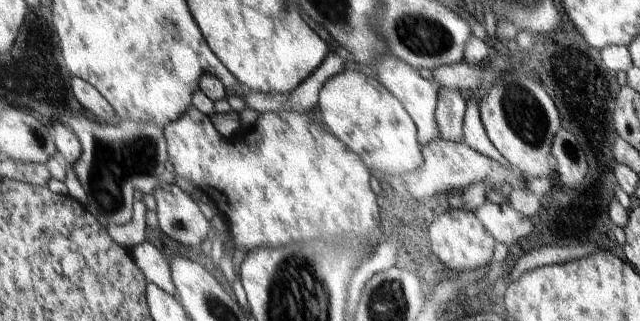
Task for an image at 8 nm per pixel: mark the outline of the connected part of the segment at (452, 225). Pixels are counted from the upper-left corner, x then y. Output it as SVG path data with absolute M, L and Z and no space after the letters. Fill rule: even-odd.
M451 208L450 211L438 215L430 225L430 241L434 255L438 255L440 261L444 261L444 265L458 273L476 271L493 261L496 239L484 229L474 212Z

